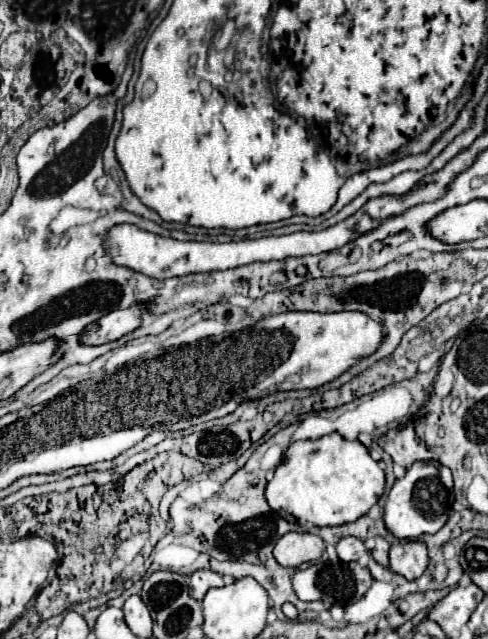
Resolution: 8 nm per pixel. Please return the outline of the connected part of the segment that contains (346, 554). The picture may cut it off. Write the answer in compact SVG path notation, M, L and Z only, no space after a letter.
M347 536L347 538L341 538L335 546L337 550L337 556L343 560L343 562L353 562L353 560L359 560L367 550L365 550L365 544L363 540L357 540L353 536Z

